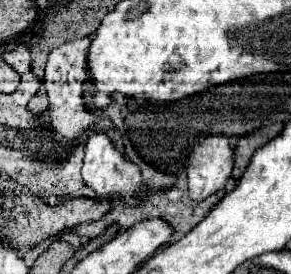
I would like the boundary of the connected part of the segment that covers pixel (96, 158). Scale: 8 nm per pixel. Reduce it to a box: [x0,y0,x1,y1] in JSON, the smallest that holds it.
[83,132,143,204]

